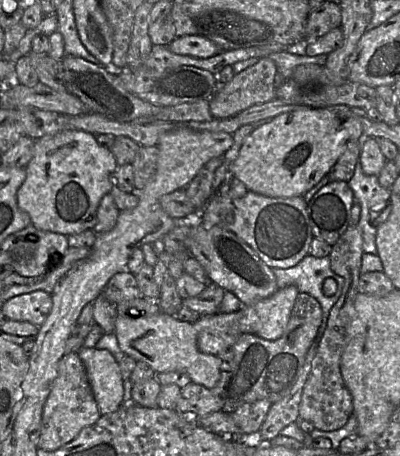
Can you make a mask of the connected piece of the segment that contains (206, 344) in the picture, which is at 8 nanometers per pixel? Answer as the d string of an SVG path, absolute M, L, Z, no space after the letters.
M239 310L227 314L218 312L202 316L194 322L199 351L216 356L230 349L241 335L238 321Z

